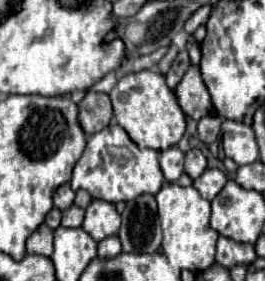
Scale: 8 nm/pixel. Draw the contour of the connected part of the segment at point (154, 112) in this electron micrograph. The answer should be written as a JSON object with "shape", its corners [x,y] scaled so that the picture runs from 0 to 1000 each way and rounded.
{"shape":[[[551,246],[528,260],[491,260],[468,267],[445,302],[415,324],[423,381],[430,381],[430,416],[438,438],[491,473],[491,495],[528,523],[528,530],[581,530],[581,537],[626,537],[649,516],[664,516],[694,466],[702,466],[702,416],[664,367],[657,324],[634,317],[619,295],[611,260]]]}

